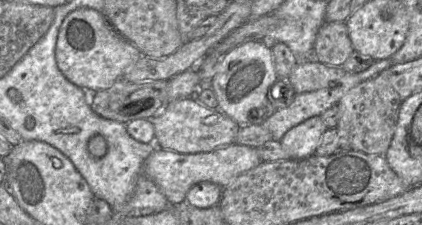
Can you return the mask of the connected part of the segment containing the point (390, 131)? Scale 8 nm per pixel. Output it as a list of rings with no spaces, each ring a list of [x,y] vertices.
[[[377,75],[350,89],[338,103],[341,135],[349,139],[351,149],[366,154],[385,156],[395,134],[403,100],[390,83]]]

